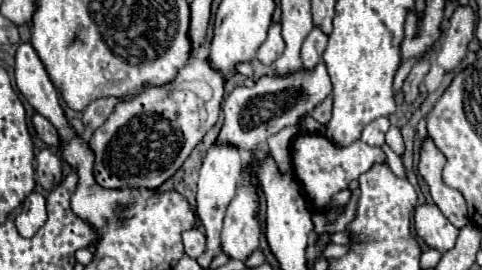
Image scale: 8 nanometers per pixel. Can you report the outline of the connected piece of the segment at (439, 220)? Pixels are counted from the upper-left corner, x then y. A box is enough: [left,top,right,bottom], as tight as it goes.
[414,204,458,252]

